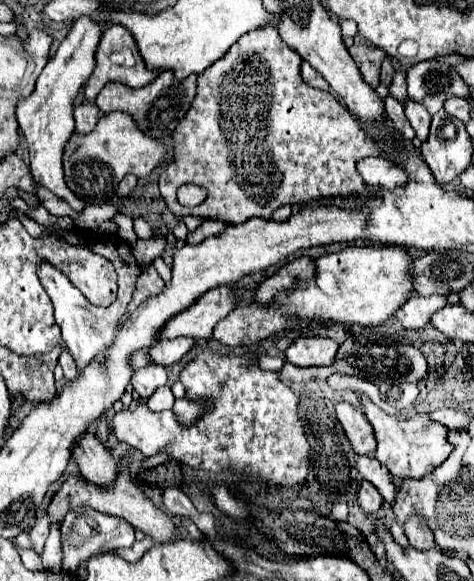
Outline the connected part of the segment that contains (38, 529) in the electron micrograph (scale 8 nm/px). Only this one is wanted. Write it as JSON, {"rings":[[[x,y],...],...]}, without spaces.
{"rings":[[[45,515],[45,517],[41,517],[35,525],[33,525],[33,529],[29,531],[29,537],[31,537],[31,541],[33,541],[33,545],[35,545],[35,553],[41,553],[43,551],[43,545],[45,545],[45,539],[47,539],[47,535],[49,535],[49,517]]]}

